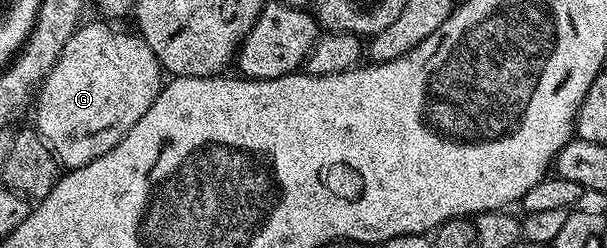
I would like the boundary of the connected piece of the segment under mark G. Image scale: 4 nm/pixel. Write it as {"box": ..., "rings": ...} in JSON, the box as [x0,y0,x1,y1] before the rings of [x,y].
{"box":[35,22,163,169],"rings":[[[85,22],[78,27],[67,46],[63,46],[55,66],[45,75],[35,96],[35,127],[45,143],[53,149],[58,165],[66,169],[82,168],[87,166],[87,162],[95,162],[95,158],[107,154],[107,150],[117,145],[127,134],[127,130],[131,130],[131,126],[135,126],[135,122],[139,122],[139,118],[143,118],[143,114],[151,110],[151,102],[155,102],[163,87],[161,63],[140,34],[120,32],[117,29],[120,27],[109,22],[96,23]]]}

